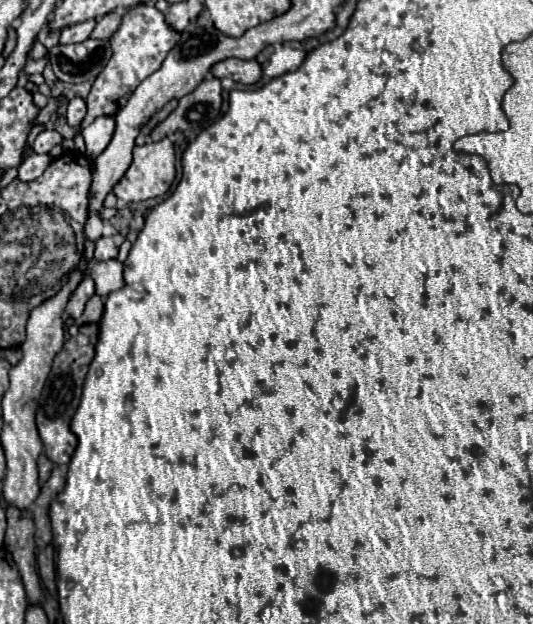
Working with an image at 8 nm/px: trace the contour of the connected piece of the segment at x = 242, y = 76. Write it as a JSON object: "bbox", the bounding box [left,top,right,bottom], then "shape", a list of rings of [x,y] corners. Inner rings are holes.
{"bbox":[210,59,262,85],"shape":[[[224,59],[216,63],[210,71],[218,79],[230,77],[244,85],[252,85],[262,77],[262,67],[258,65],[258,61],[244,61],[244,59]]]}

